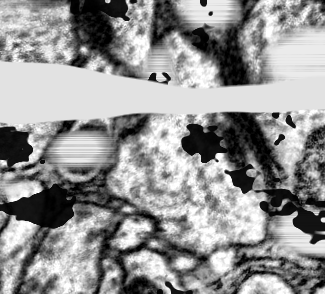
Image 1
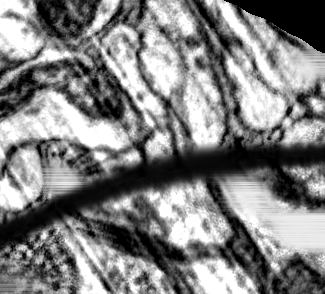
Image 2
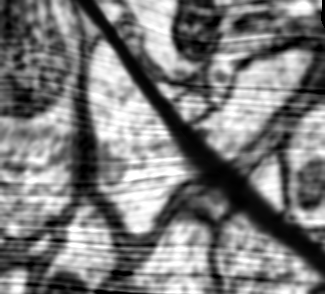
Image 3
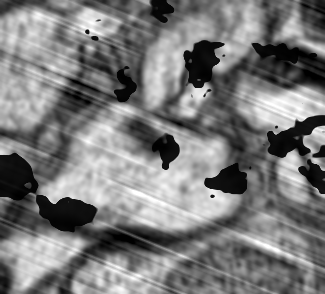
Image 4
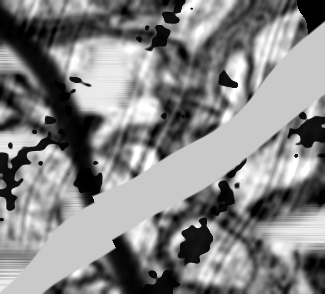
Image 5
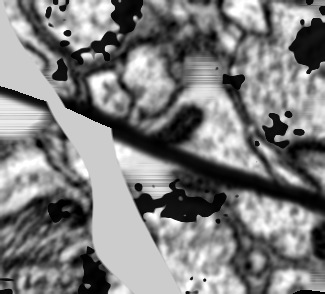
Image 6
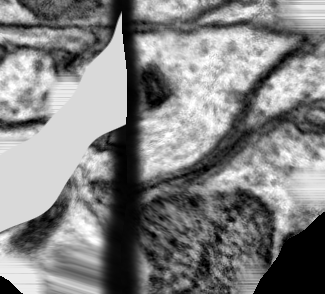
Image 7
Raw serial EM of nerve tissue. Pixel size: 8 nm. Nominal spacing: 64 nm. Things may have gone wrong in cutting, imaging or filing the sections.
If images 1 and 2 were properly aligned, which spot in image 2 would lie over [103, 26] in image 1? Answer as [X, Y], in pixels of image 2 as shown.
[281, 197]

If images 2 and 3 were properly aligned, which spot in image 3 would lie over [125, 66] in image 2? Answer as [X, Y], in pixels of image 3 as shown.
[232, 48]

